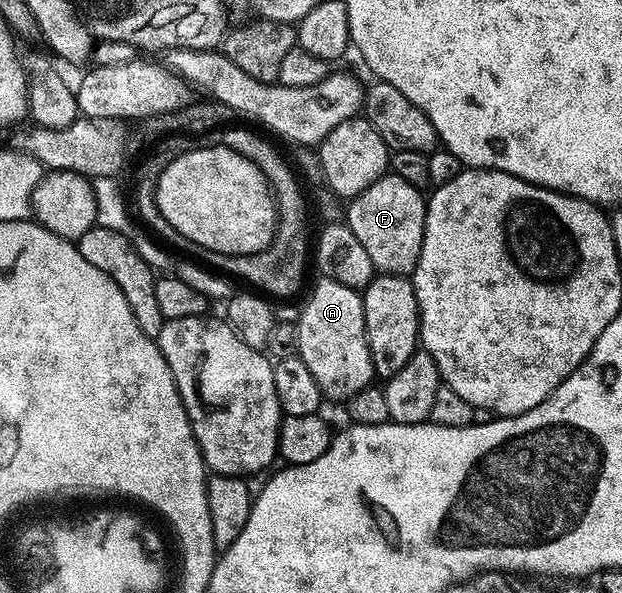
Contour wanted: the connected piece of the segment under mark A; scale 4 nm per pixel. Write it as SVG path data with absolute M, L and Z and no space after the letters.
M320 278L318 282L297 318L297 357L313 373L324 400L346 401L372 386L376 378L365 333L363 296L332 279Z

